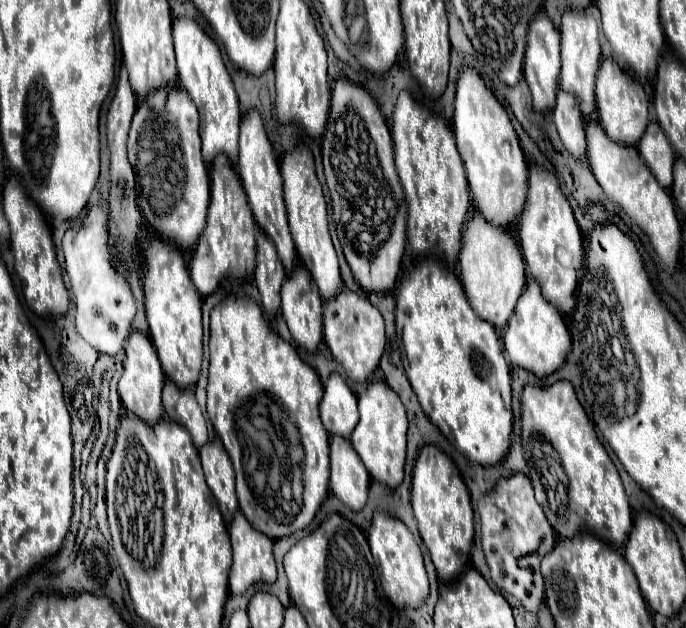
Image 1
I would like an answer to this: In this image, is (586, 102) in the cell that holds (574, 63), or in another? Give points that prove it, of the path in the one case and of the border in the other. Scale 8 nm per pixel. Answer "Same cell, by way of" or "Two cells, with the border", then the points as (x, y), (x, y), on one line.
Same cell, by way of (575, 83)

